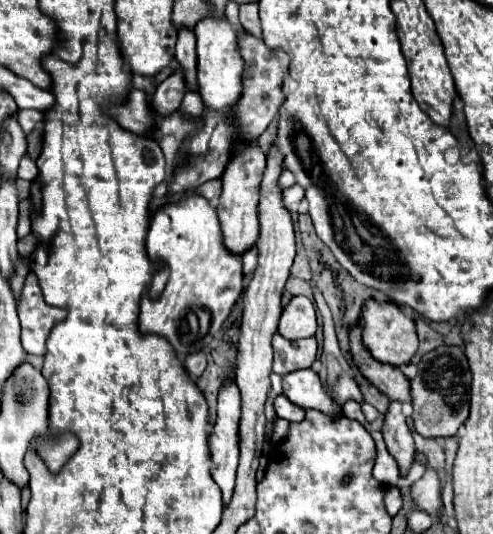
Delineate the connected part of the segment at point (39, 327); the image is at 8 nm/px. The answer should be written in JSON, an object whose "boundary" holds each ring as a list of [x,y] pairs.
{"boundary":[[[33,271],[27,273],[21,297],[17,299],[17,313],[21,319],[21,345],[27,353],[45,355],[45,341],[55,323],[67,317],[61,307],[51,307],[43,301],[41,287]]]}

